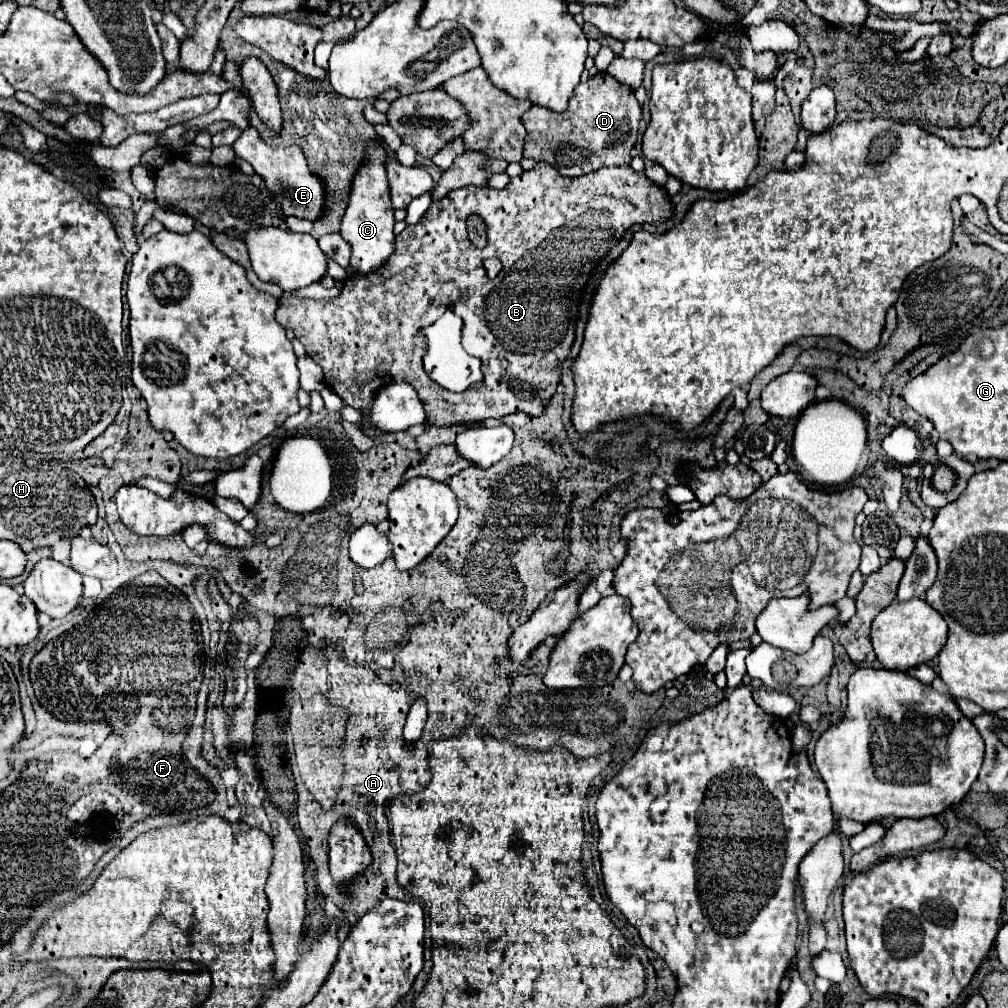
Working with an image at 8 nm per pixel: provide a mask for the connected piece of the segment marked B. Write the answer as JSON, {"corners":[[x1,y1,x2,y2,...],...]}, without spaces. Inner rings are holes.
{"corners":[[537,163,535,169,531,171,523,171,519,177,513,177,509,181,509,185,501,191,491,189,491,187,465,187,465,189,457,189,453,193,447,193,447,197,443,197,437,203,431,203,431,207,427,209,427,213,423,215,423,219,417,225,409,225,401,231,401,235,395,237,395,251,393,257,389,257,389,261,385,261,385,269,381,269,381,273,369,273,369,277,349,277,341,289,341,293,331,299,331,301,301,301,295,297,287,297,287,299,279,299,279,309,277,309,277,321,285,327,291,329,295,333,295,337,303,343,303,347,307,349,307,355,323,369,325,375,325,385,335,391,345,405,361,411,363,415,371,413,373,407,373,397,377,395,377,391,385,385,397,383,397,381,409,381,409,385,413,385,413,389,417,391,417,395,421,397,423,405,425,405,425,413,427,413,427,425,463,425,463,423,481,423,485,419,501,419,505,415,511,413,527,413,531,417,541,415,545,403,551,399,551,395,555,393,555,387,559,383,559,373,561,373,561,361,569,355,569,349,573,345,573,337,575,337,575,317,577,317,577,297,581,293,581,287,585,285,585,277,581,277,579,269,583,263,595,265,609,249,611,245,623,237,625,229,629,229,635,223,663,223,667,219,673,217,673,209,671,203,667,199,667,193,663,191,663,187,655,185,653,181,649,181,645,177,645,173,637,173,633,171,629,165,627,167,601,167,599,171,581,175,581,177,563,177,559,175,557,169,553,169,549,163],[469,215,479,215,487,227,487,247,477,249,469,239,467,239,467,231,465,231,465,223],[487,257,497,257,503,263,501,273,491,281,485,275,485,267,483,261],[445,301,447,305,453,301,455,305,455,313,463,319,463,333,465,333,465,345,469,351,473,351,475,357,479,357,483,361,483,381,479,385,473,385,471,389,465,389,465,393,449,393,447,389,441,389,437,383,433,383,429,379,429,375,425,373,423,368,423,355,425,355,426,339,421,329,431,325,443,311,445,311]]}

